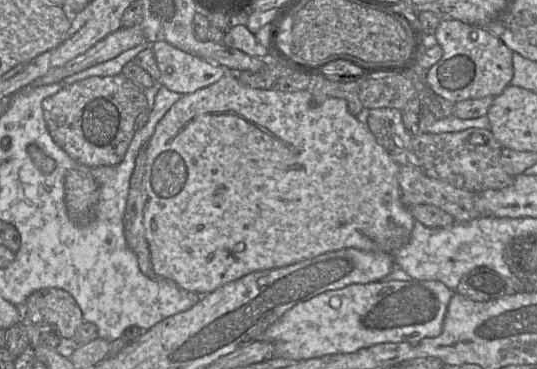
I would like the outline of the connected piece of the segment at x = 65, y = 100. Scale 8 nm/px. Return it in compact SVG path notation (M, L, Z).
M122 72L114 76L90 76L45 98L42 102L43 117L53 140L77 163L90 168L117 165L124 159L134 136L137 117L147 109L144 89Z

